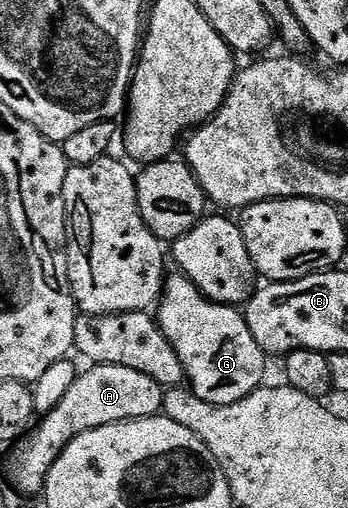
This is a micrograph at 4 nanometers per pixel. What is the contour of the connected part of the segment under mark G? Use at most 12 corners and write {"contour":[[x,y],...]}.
{"contour":[[169,274],[158,322],[190,389],[234,405],[265,382],[235,306]]}

